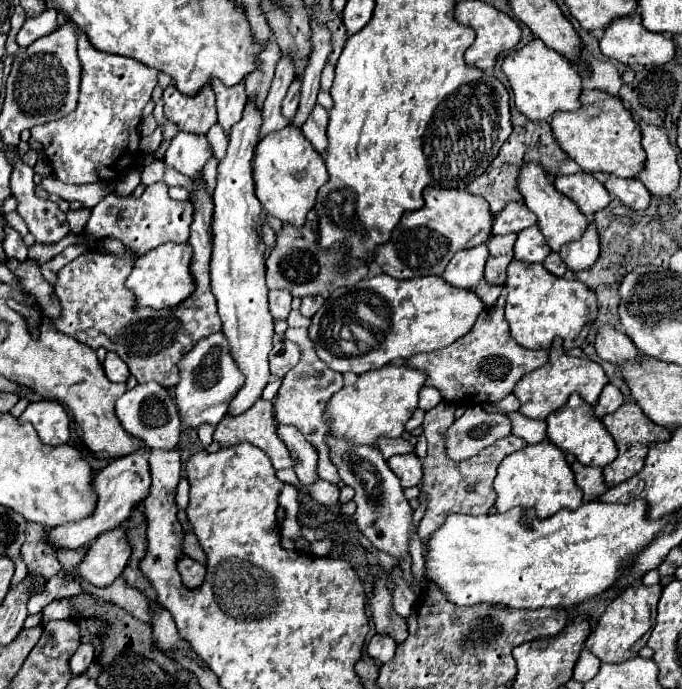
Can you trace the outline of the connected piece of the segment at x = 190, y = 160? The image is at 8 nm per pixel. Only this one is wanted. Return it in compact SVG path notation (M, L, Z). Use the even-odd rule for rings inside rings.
M180 130L164 154L164 162L186 176L196 176L210 158L210 144L202 134L190 134Z

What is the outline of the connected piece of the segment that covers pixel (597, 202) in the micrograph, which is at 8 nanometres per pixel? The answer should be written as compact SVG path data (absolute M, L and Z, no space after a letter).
M578 172L572 176L556 176L554 186L558 192L574 200L580 212L588 218L610 204L606 188L588 172Z

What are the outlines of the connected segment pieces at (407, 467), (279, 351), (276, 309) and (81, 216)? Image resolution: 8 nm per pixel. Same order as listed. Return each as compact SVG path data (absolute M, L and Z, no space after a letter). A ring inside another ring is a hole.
M402 454L388 458L390 470L402 480L402 488L418 486L422 480L422 464L416 454Z
M274 336L274 348L270 352L270 374L274 378L282 378L290 368L294 368L300 360L300 350L296 344L286 340L286 336Z
M284 290L270 292L268 294L268 302L270 302L270 312L272 312L274 320L286 320L288 318L290 302L292 302L290 292L284 292Z
M81 208L79 210L69 210L66 213L70 231L75 234L81 234L90 217L91 209Z

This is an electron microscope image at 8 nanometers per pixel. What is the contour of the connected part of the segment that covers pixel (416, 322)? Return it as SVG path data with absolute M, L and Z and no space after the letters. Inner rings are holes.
M378 274L372 278L360 280L352 288L340 288L332 292L332 296L322 304L320 312L316 312L316 318L312 318L312 324L308 328L310 340L316 346L318 356L328 364L328 368L344 374L344 372L354 372L354 374L364 374L374 368L382 368L394 358L404 358L408 360L414 354L420 352L434 352L438 348L446 348L464 334L468 334L478 318L478 314L486 308L486 304L480 300L480 296L474 290L462 290L450 286L444 278L440 276L420 276L412 280L396 280L388 274ZM352 324L368 324L370 336L362 336L364 342L362 346L350 346L350 326Z

